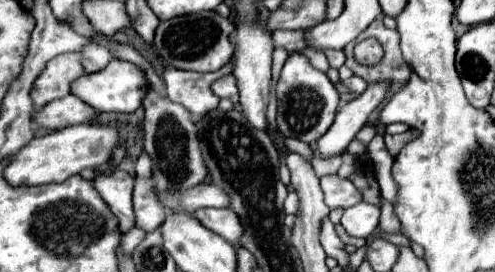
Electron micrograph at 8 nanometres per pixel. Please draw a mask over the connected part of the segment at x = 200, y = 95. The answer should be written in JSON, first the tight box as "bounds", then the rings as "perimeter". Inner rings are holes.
{"bounds":[165,61,233,117],"perimeter":[[[233,61],[221,67],[215,73],[197,73],[197,71],[181,71],[167,63],[165,65],[165,85],[167,95],[173,103],[183,105],[193,117],[201,117],[219,105],[219,97],[209,89],[213,81],[233,71]]]}

